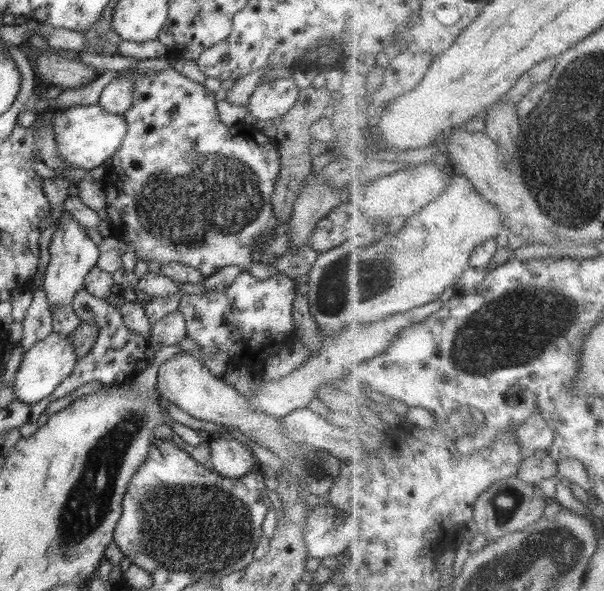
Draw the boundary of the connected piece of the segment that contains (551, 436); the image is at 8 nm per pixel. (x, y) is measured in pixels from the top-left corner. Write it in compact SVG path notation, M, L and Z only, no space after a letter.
M537 413L528 423L517 430L517 441L521 445L525 459L534 457L540 449L550 451L556 439L556 431L543 413Z

